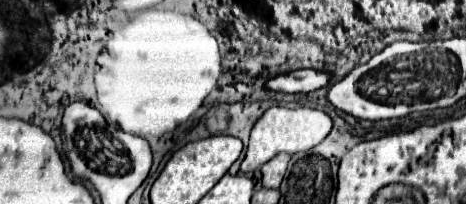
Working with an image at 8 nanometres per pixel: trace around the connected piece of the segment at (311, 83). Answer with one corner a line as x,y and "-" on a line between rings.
295,70
267,82
267,88
273,92
287,92
287,94
309,94
313,90
325,88
331,82
329,72
321,70

